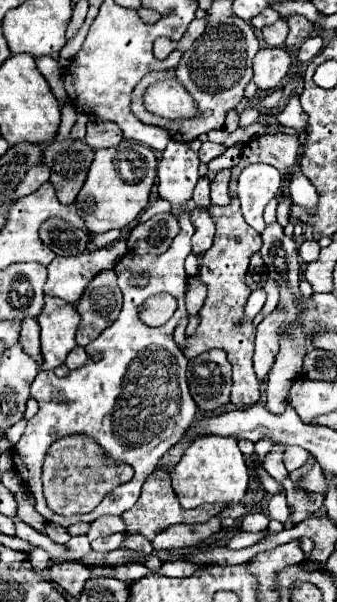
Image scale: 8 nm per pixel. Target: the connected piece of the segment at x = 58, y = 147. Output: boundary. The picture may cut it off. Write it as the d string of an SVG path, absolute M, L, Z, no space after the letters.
M54 141L42 149L42 163L50 167L50 183L56 189L58 201L64 205L74 203L86 173L94 159L94 149L84 141Z

